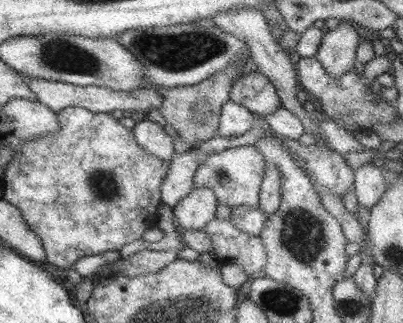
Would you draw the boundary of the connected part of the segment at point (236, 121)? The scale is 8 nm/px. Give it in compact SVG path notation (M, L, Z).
M228 100L221 110L220 126L217 135L220 137L238 137L254 129L256 117L248 109L242 108L234 101Z

